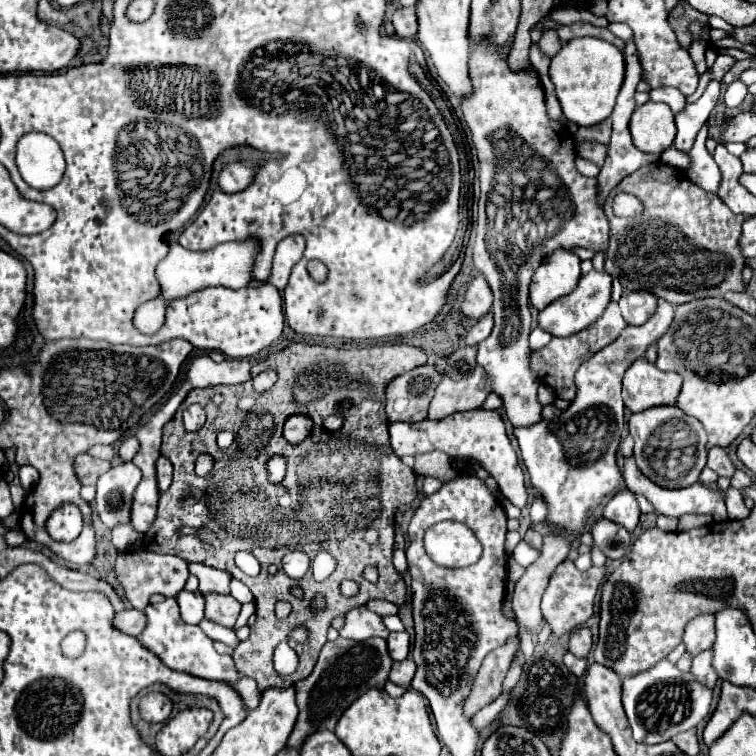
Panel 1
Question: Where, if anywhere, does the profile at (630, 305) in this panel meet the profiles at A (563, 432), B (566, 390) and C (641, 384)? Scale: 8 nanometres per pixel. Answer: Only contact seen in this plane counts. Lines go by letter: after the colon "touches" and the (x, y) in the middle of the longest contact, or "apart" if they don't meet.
A: touches (647, 319)
B: touches (622, 314)
C: apart

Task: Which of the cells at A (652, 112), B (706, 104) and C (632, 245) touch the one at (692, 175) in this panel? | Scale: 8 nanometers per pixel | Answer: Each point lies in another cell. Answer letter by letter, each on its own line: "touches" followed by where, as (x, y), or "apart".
A: apart
B: touches (696, 136)
C: touches (697, 185)

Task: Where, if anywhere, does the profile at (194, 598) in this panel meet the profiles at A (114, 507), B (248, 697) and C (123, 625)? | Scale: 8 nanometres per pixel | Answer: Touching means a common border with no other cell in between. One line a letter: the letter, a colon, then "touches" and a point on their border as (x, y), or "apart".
A: apart
B: touches (181, 617)
C: apart

